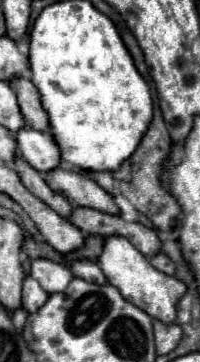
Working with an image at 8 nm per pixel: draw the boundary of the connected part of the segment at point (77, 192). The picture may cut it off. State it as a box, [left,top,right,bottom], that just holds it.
[44,166,118,214]

